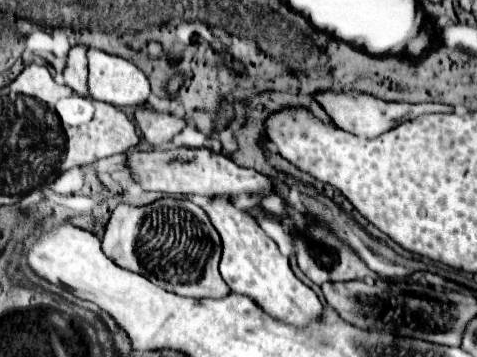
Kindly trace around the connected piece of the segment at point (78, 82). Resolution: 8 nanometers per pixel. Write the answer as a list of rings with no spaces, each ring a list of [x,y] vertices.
[[[77,45],[69,51],[69,61],[67,67],[63,71],[65,75],[65,85],[71,87],[75,93],[89,97],[87,93],[87,47],[85,45]]]

